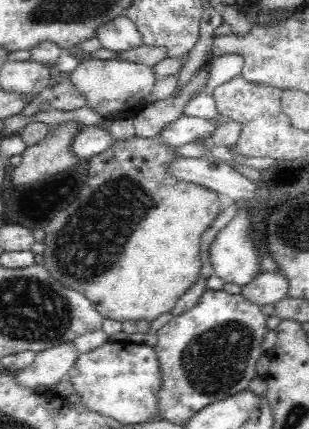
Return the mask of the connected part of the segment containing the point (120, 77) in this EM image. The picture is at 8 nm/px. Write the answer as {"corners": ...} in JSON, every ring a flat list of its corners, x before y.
{"corners":[[84,59,80,64,70,72,68,80,72,81,74,87,80,90,80,93,86,97,86,104,92,107,96,112,100,113,104,118,111,121,121,118,134,118,143,106,154,101,150,99,152,87,157,81,152,67,142,63,128,62,122,59]]}

